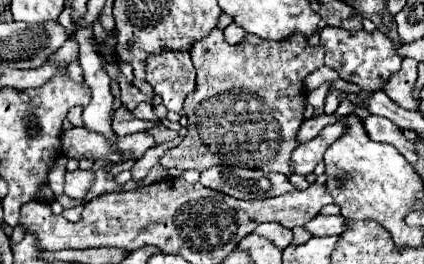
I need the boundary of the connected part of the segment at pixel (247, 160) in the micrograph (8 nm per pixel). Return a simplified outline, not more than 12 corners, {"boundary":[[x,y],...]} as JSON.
{"boundary":[[213,32],[161,166],[291,176],[325,50]]}

